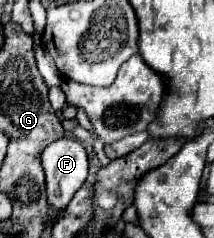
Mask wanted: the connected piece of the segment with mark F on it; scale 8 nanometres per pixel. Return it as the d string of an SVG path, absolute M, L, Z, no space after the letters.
M60 138L42 152L46 186L50 188L50 206L64 210L74 192L88 176L88 154L78 140Z

